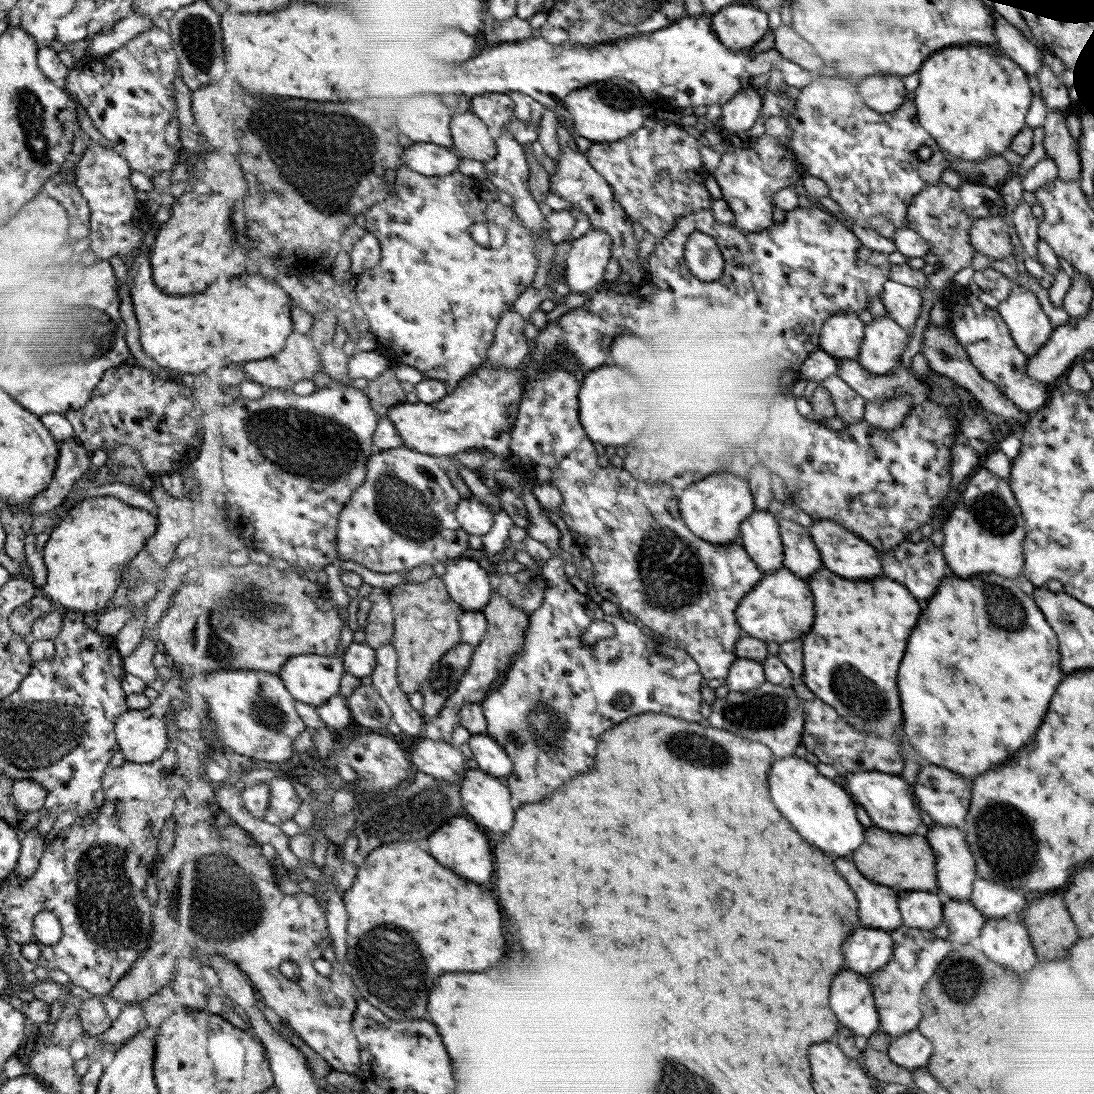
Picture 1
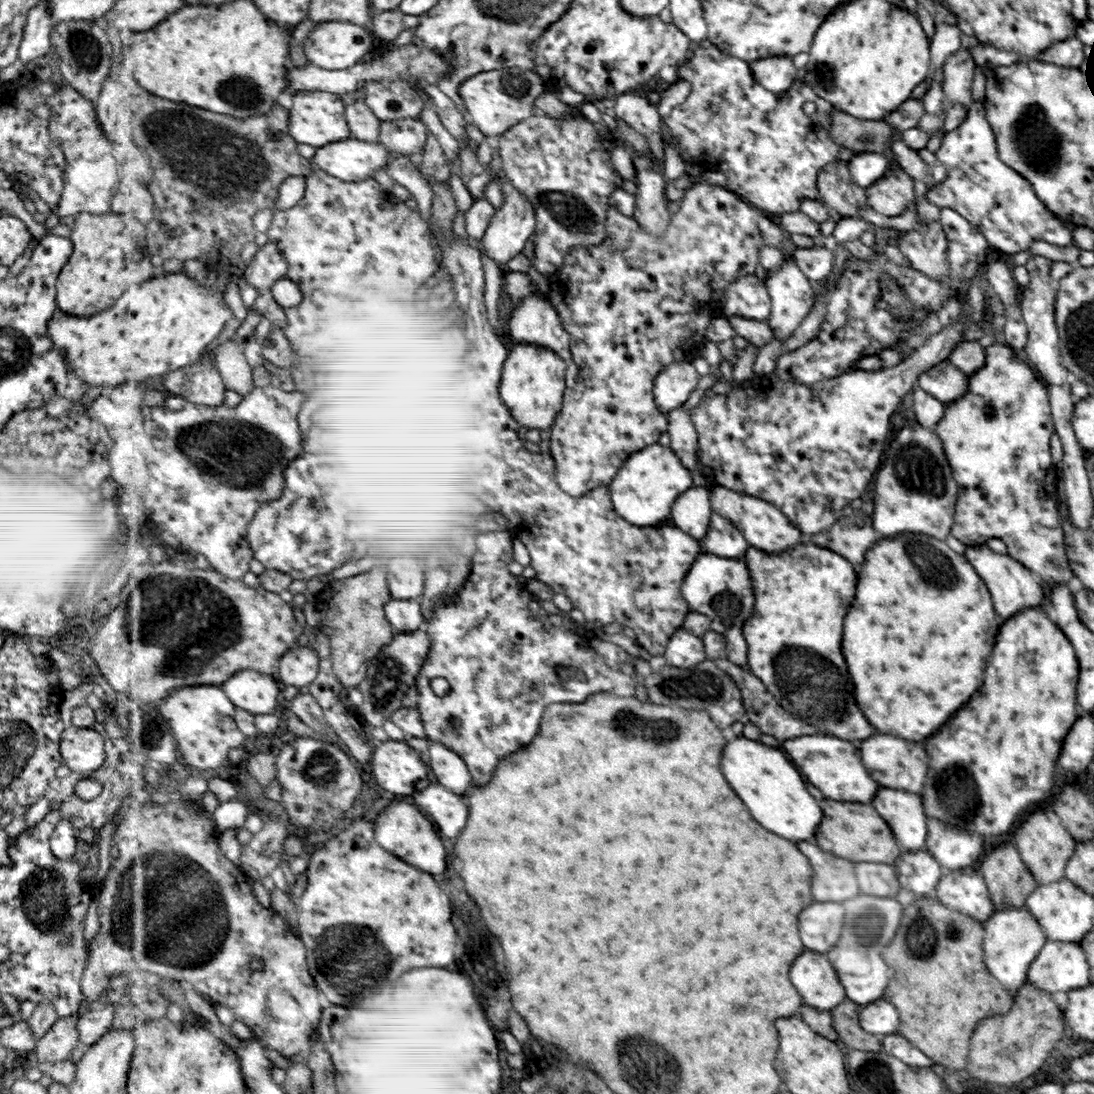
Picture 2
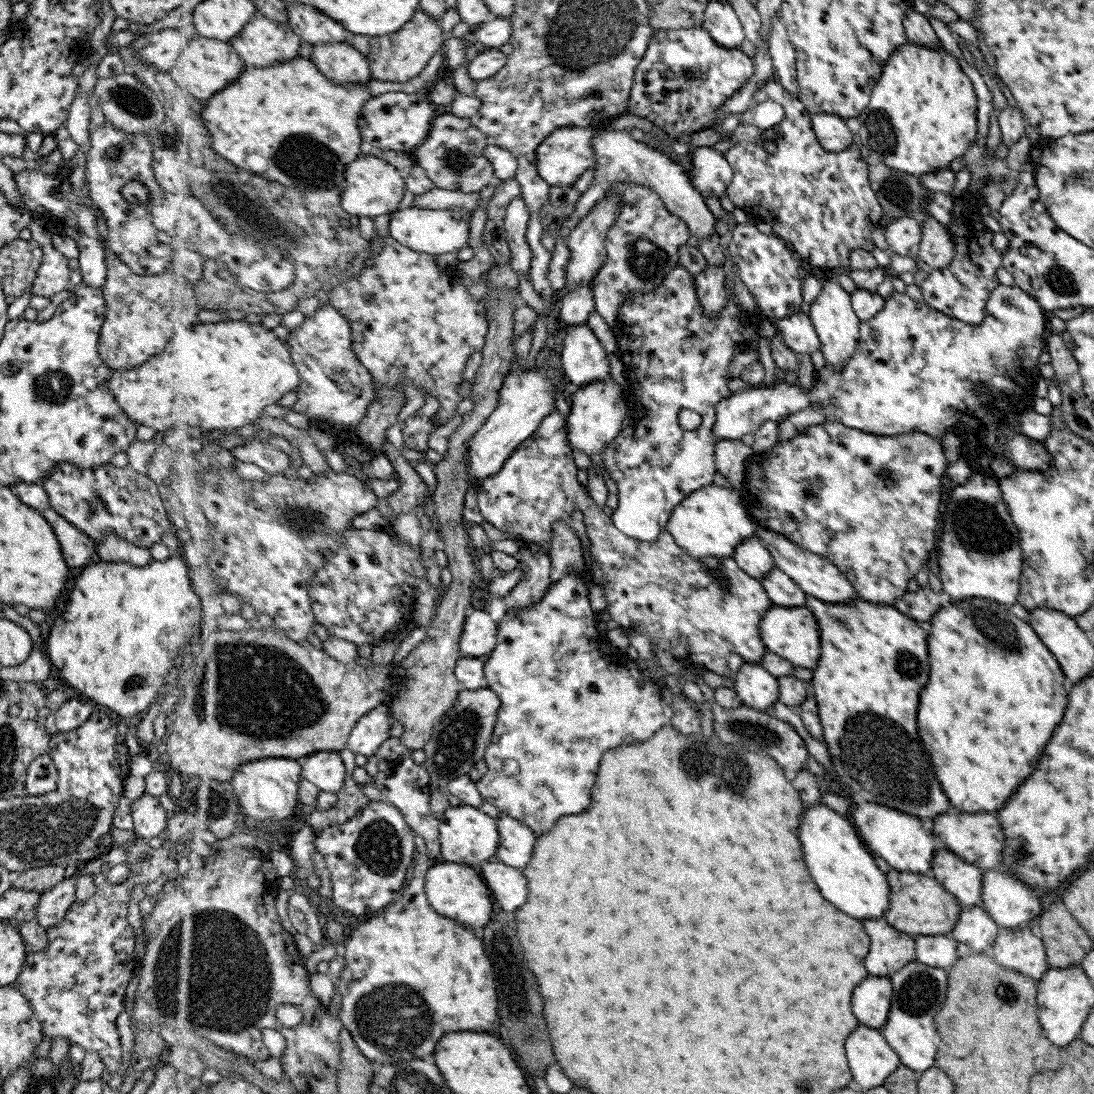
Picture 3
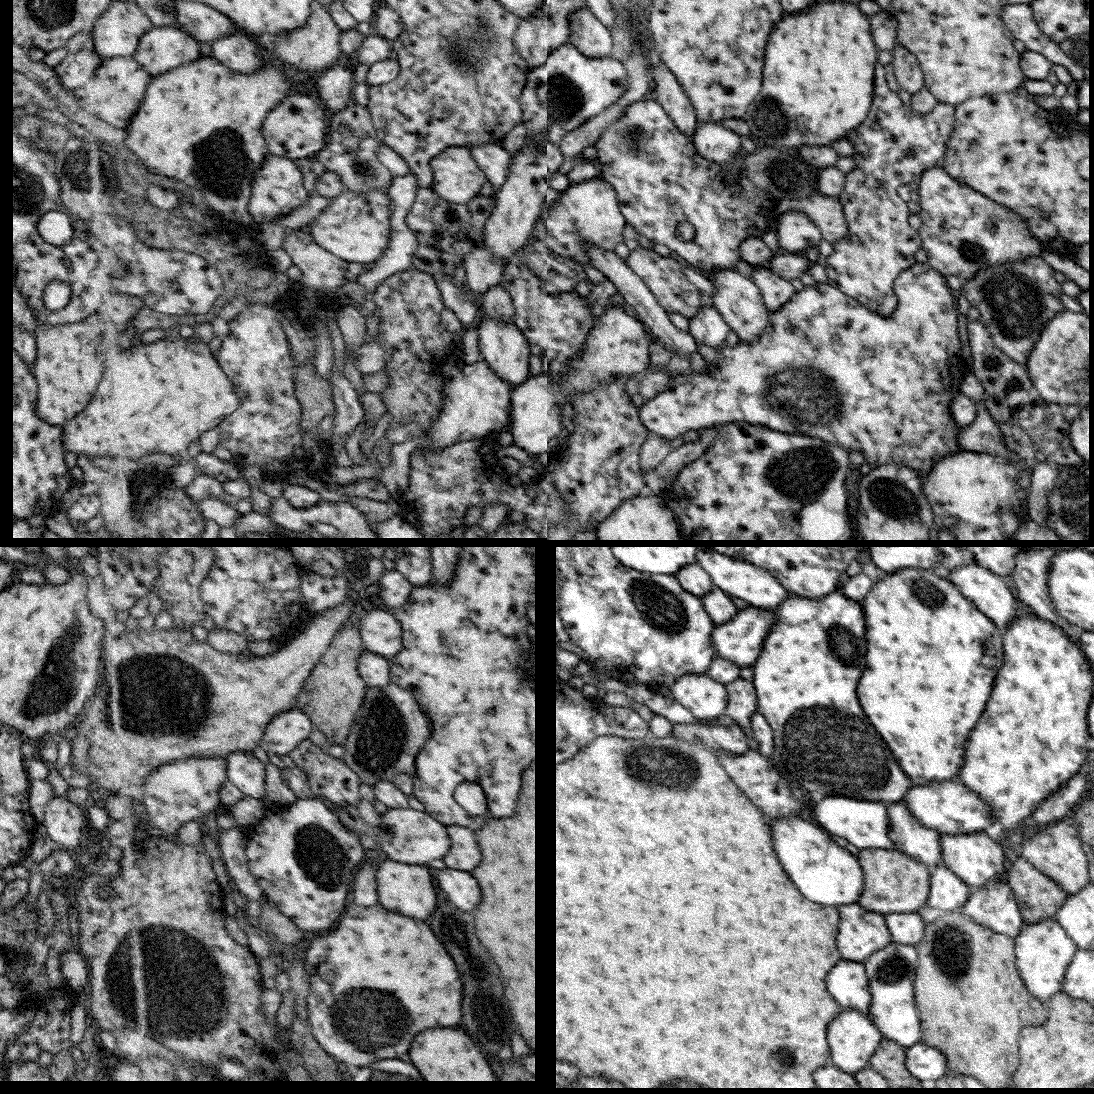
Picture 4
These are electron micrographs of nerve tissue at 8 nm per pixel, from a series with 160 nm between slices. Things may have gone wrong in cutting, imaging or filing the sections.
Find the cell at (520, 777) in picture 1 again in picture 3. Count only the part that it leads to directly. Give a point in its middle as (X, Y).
(566, 701)

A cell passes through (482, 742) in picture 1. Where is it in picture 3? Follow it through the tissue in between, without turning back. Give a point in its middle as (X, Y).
(518, 843)

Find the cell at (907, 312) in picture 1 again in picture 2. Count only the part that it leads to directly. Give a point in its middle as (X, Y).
(816, 263)

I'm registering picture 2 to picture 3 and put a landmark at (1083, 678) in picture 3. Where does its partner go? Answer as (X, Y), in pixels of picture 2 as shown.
(1016, 602)

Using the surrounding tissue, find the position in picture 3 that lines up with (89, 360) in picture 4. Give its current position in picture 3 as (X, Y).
(154, 317)

